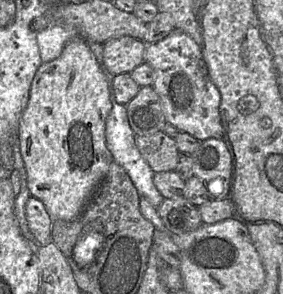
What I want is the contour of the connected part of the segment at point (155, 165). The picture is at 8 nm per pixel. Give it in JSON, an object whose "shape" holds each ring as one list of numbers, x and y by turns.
{"shape":[[164,131,135,137,137,148,155,173,175,170,180,156,175,139]]}

